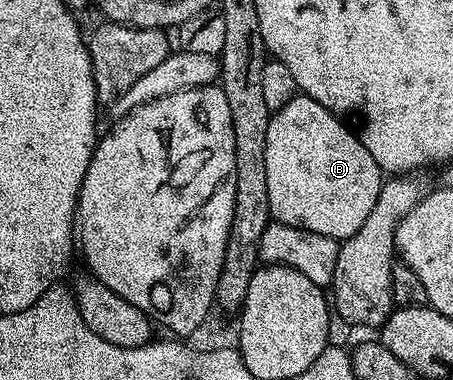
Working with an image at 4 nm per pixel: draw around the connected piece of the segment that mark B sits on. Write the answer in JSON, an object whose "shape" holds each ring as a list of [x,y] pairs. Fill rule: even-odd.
{"shape":[[[303,93],[271,114],[267,125],[265,158],[266,193],[270,193],[272,219],[298,229],[322,233],[337,241],[350,238],[362,228],[386,180],[378,161],[374,161],[355,132],[324,105],[319,105]]]}

